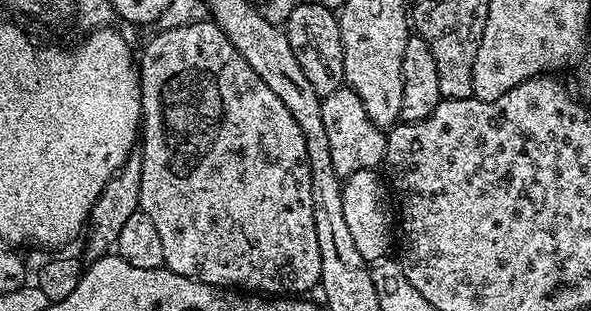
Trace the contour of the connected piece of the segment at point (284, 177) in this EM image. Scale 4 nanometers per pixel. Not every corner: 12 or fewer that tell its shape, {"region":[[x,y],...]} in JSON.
{"region":[[211,19],[139,53],[164,268],[321,284],[299,123]]}

